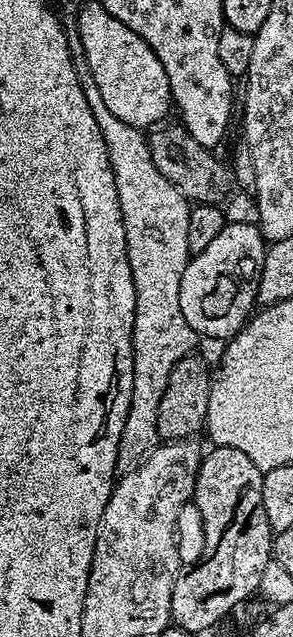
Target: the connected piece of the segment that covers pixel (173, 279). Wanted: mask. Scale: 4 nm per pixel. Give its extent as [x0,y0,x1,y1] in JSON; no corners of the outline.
[68,32,198,476]

